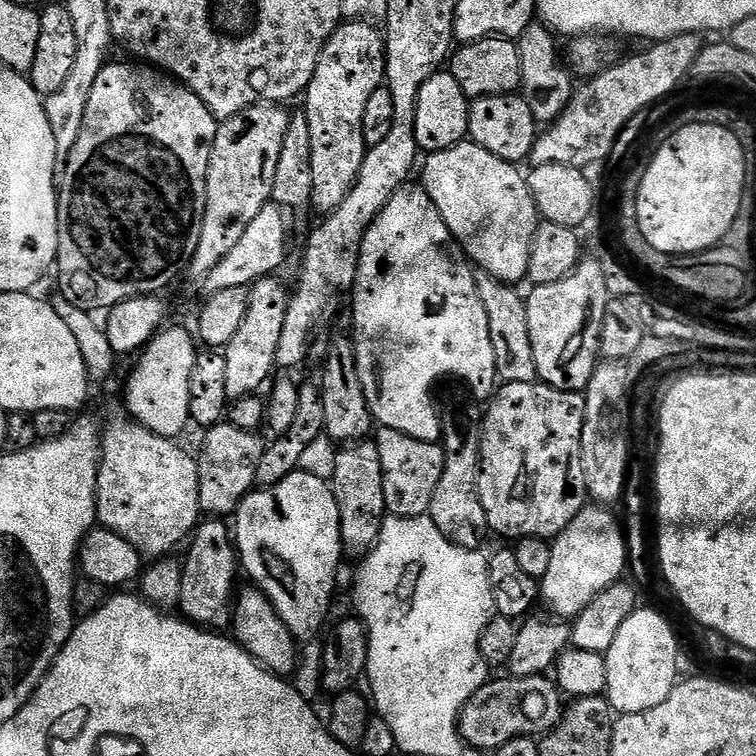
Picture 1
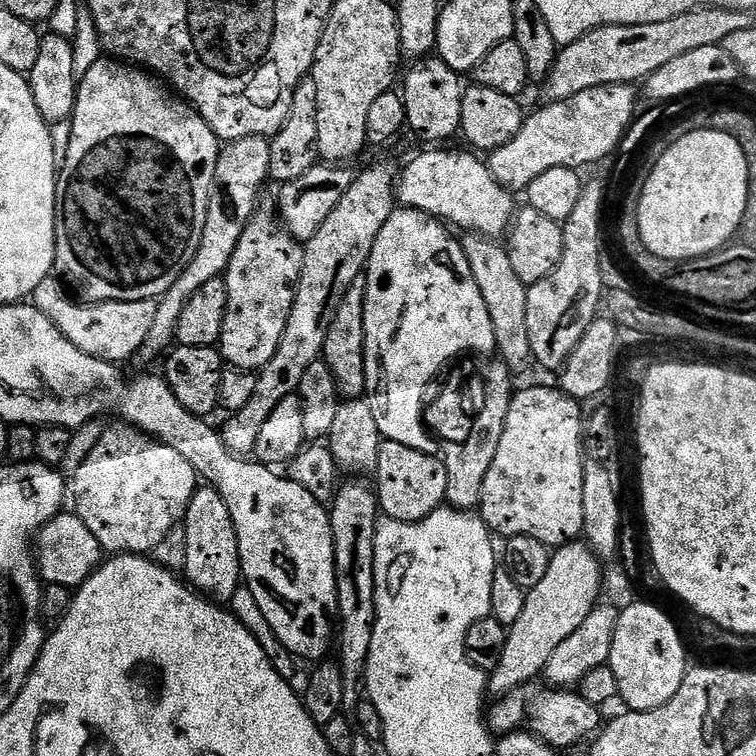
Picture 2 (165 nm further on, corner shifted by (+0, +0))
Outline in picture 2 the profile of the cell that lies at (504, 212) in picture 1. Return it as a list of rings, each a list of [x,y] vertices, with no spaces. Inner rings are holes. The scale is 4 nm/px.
[[[463,151],[424,152],[414,157],[398,176],[399,203],[405,208],[430,212],[449,225],[457,224],[464,228],[460,230],[479,232],[482,236],[493,238],[503,237],[514,215],[513,193],[496,181],[479,155]]]

